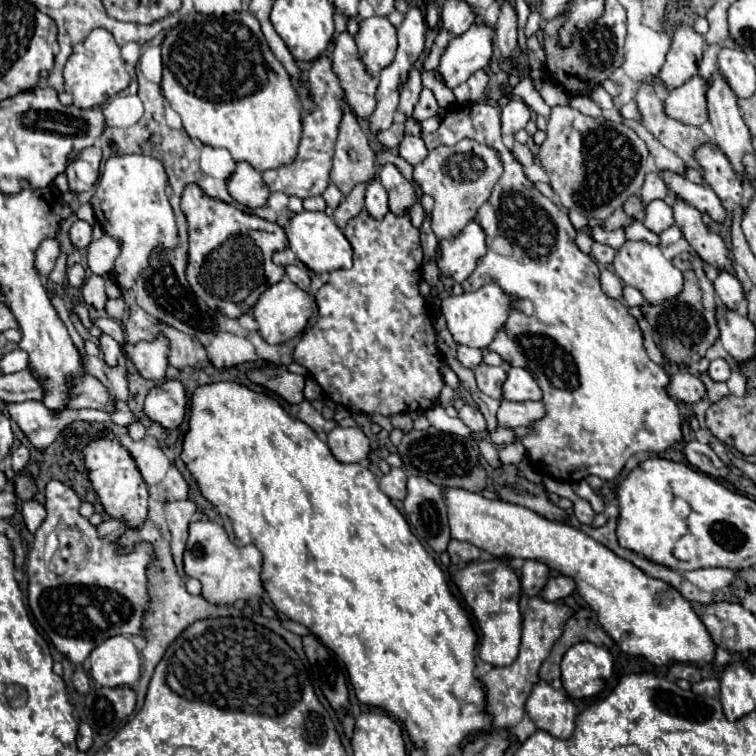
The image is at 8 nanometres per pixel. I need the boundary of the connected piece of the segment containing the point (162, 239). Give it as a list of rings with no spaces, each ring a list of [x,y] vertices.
[[[117,154],[111,156],[103,166],[97,190],[91,198],[91,206],[101,228],[121,244],[121,254],[115,260],[111,276],[123,290],[135,286],[143,268],[149,266],[149,254],[155,250],[171,250],[179,246],[175,214],[165,194],[165,186],[165,166],[153,156]]]

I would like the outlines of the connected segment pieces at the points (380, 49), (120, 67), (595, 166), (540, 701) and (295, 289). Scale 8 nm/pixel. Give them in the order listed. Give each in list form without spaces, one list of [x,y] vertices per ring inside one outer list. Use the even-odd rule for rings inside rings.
[[[373,16],[359,22],[355,42],[367,70],[377,74],[393,62],[397,50],[397,30],[385,16]]]
[[[105,28],[91,30],[91,34],[79,46],[75,46],[73,54],[69,56],[63,68],[63,76],[65,76],[65,88],[73,94],[73,104],[77,108],[99,106],[109,96],[129,86],[129,74],[125,70],[125,62],[121,58],[119,46],[111,36],[111,32]]]
[[[555,106],[551,110],[547,138],[539,148],[539,160],[549,174],[551,188],[559,194],[561,204],[589,220],[607,220],[641,190],[643,180],[649,174],[647,156],[647,146],[629,126],[589,118],[569,106]],[[587,212],[601,214],[587,216]]]
[[[541,680],[527,698],[527,714],[539,730],[545,730],[555,738],[569,738],[575,728],[577,708],[563,690],[555,690]]]
[[[283,278],[281,282],[269,286],[257,300],[257,304],[253,306],[253,316],[259,324],[259,334],[265,338],[265,342],[269,344],[281,344],[287,342],[291,338],[295,338],[297,334],[301,334],[311,318],[311,296],[301,290],[297,284],[293,284],[291,280]]]

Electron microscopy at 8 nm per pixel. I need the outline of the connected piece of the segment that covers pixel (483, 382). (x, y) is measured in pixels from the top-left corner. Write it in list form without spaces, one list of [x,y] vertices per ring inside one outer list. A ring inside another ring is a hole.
[[[479,364],[479,368],[475,368],[475,378],[477,378],[477,386],[483,394],[501,400],[501,386],[503,380],[507,380],[507,374],[501,366],[489,366],[489,364]]]

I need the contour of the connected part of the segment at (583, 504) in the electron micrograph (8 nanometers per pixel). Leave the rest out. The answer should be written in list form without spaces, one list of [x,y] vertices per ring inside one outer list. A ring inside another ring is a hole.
[[[583,498],[573,502],[573,512],[575,512],[575,518],[579,520],[579,524],[591,524],[591,520],[595,516],[595,512],[591,510],[591,504]]]

